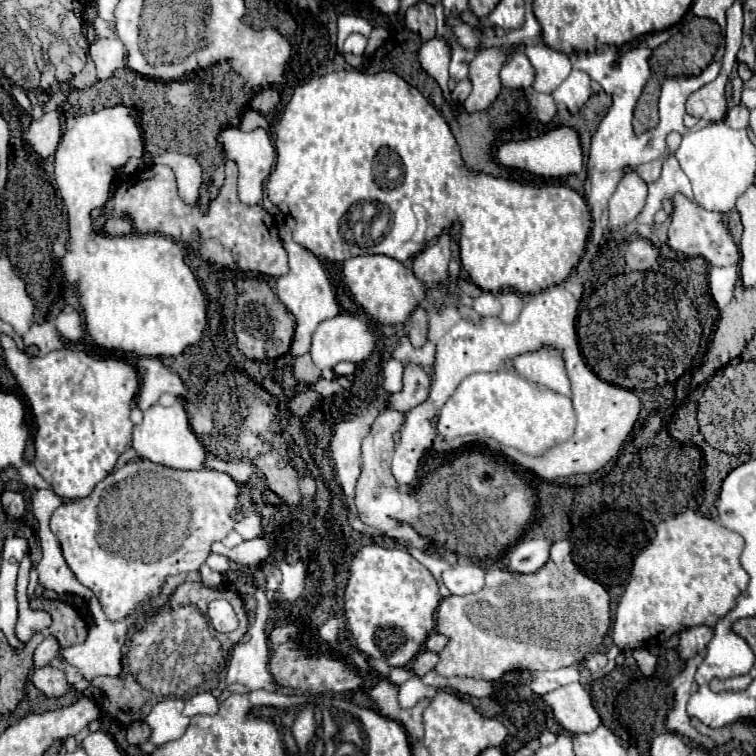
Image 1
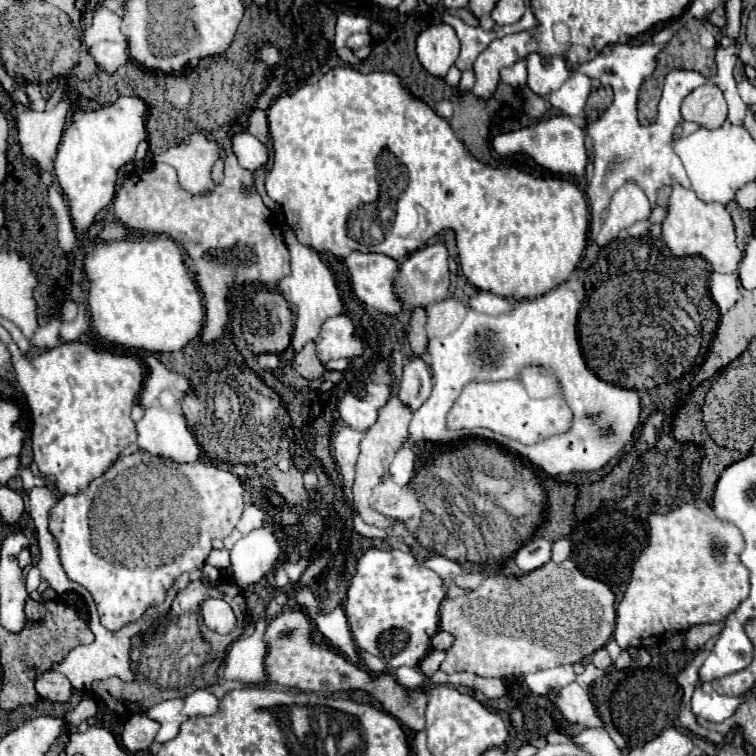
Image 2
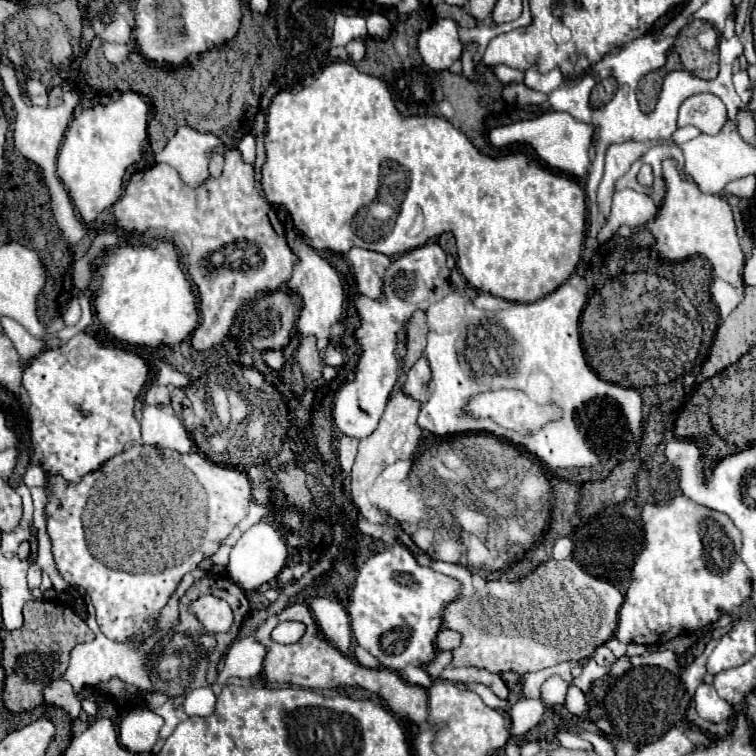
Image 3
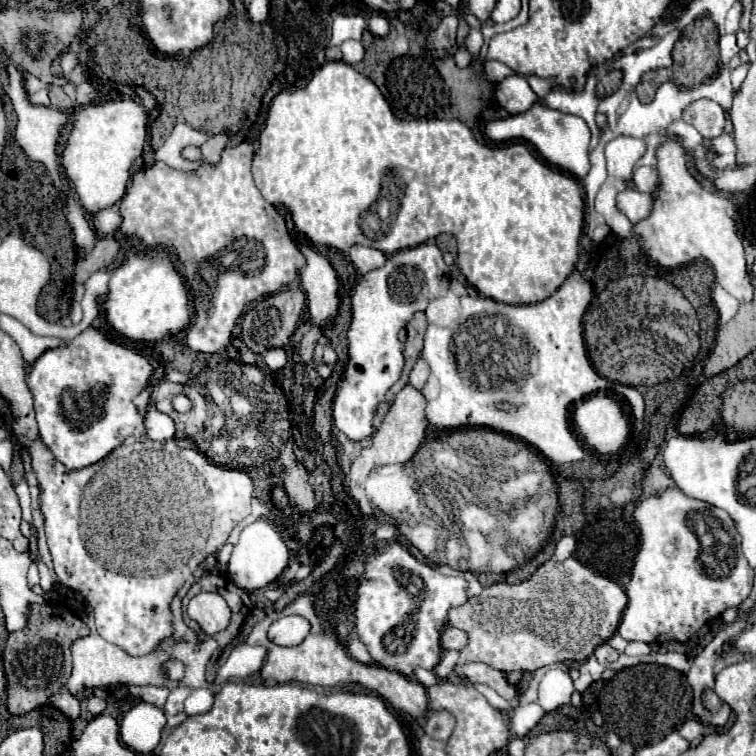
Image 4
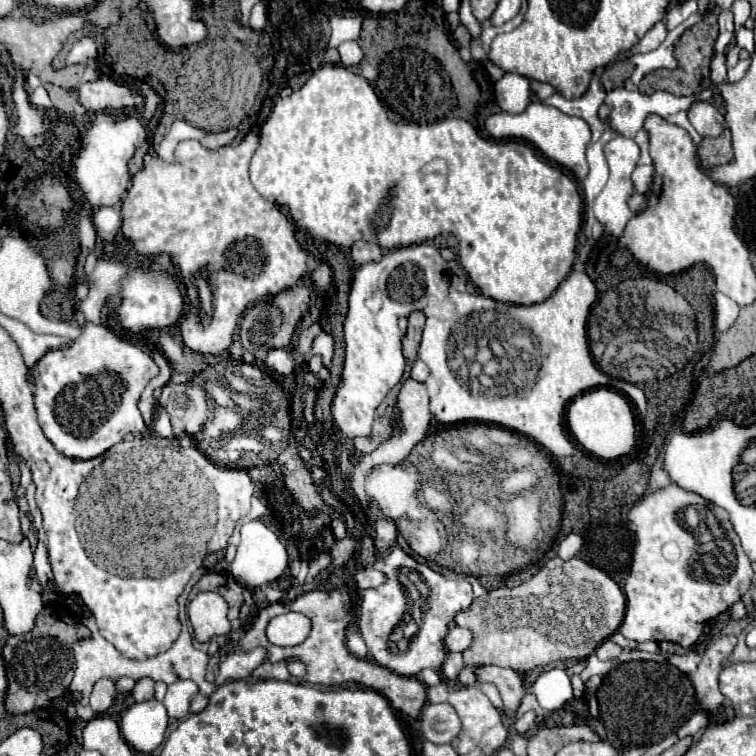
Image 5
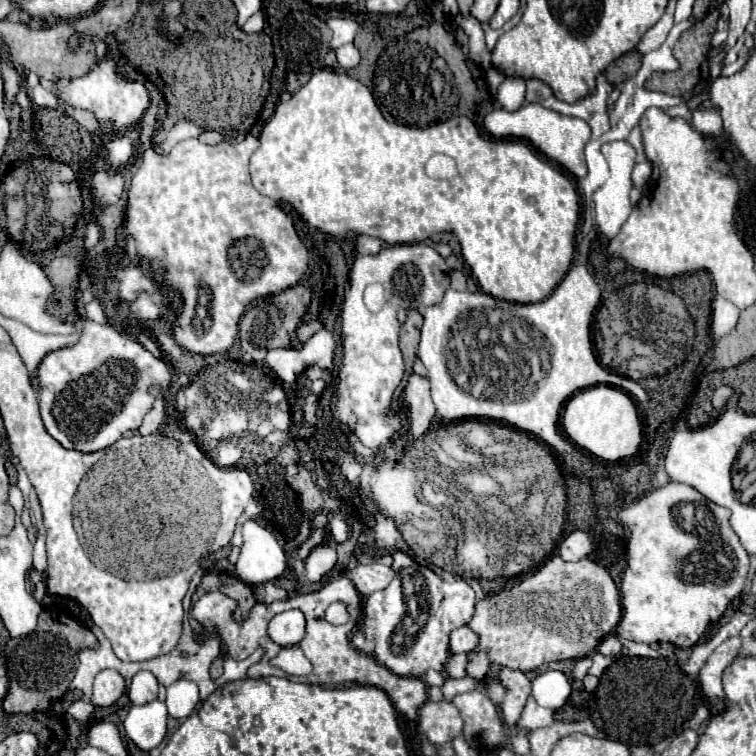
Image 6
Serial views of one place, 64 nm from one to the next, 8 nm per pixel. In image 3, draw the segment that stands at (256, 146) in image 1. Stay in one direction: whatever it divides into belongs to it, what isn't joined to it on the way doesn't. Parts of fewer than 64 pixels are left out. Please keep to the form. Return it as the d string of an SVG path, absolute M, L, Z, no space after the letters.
M252 134L242 136L242 138L238 140L236 148L238 148L238 152L242 154L242 160L244 160L244 162L254 164L254 160L256 160L256 140L254 140Z

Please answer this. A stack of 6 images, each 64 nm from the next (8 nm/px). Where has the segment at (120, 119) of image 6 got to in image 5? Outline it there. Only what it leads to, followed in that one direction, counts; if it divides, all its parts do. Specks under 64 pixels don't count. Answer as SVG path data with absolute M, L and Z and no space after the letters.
M100 76L96 82L82 84L76 92L78 102L92 112L100 108L112 108L112 112L124 112L124 108L140 108L144 98L132 88L114 82L108 76Z

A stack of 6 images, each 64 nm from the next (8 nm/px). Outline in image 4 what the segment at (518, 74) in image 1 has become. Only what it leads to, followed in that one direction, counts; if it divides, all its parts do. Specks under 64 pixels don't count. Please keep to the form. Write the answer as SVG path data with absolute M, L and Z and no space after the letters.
M485 61L484 68L488 78L494 80L494 82L500 82L500 80L516 74L516 72L512 72L508 66L504 66L504 64L500 64L500 62L497 61Z

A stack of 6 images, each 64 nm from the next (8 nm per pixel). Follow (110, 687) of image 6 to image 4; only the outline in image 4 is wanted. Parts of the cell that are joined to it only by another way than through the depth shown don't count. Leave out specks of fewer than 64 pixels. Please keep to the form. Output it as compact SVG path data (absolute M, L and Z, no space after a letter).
M100 688L100 690L94 690L94 696L88 698L88 712L90 712L92 716L98 716L98 714L106 708L104 694L108 694L106 688Z

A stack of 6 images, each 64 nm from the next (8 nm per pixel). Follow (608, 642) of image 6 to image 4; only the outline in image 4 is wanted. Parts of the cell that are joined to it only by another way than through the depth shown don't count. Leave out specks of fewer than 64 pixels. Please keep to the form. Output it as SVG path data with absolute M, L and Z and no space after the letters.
M604 642L604 644L600 644L600 646L596 648L594 656L596 656L596 660L598 660L600 664L610 664L610 662L616 662L620 654L618 654L608 642Z

